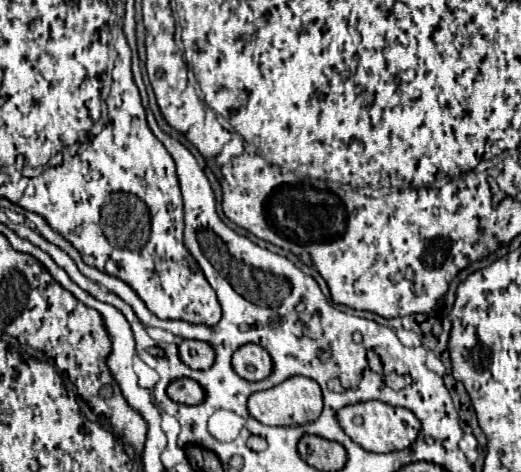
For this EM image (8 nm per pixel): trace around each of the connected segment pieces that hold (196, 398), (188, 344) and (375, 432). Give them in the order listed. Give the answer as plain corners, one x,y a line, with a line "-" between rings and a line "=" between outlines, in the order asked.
178,378
178,380
170,382
166,392
174,402
190,404
190,406
196,406
196,404
204,402
204,396
206,396
204,388
200,388
200,384
192,378
=
184,340
178,346
178,350
180,350
182,362
188,364
192,370
208,370
216,358
216,354
212,352
212,346
200,340
=
372,400
372,402
360,402
352,406
344,406
338,412
338,422
342,430
364,450
376,452
376,454
386,454
386,452
396,452
412,446
418,438
420,432
420,420
406,408
396,408
388,406
384,402

